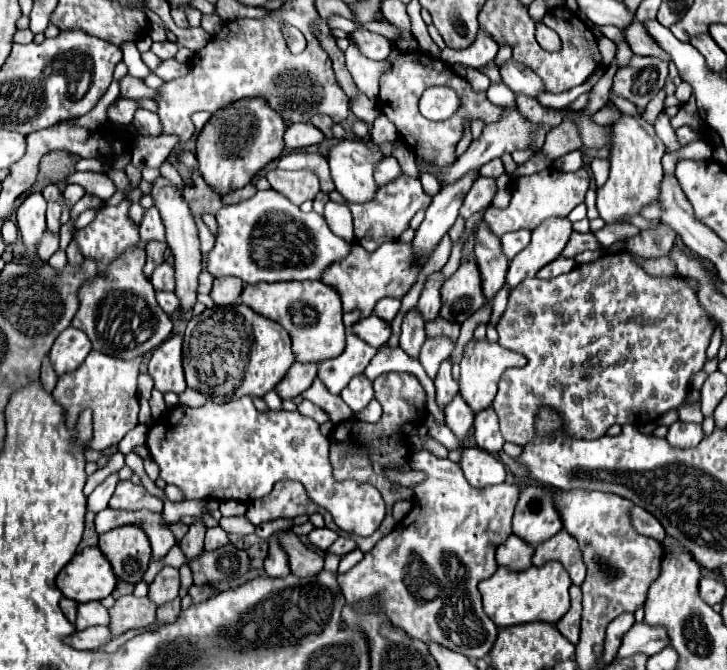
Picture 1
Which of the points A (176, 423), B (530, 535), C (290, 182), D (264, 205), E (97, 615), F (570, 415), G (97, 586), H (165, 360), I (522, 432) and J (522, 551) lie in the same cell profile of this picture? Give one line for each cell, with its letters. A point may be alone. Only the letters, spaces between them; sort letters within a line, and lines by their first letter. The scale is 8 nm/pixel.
A
B
C
D
E
F I
G
H
J

